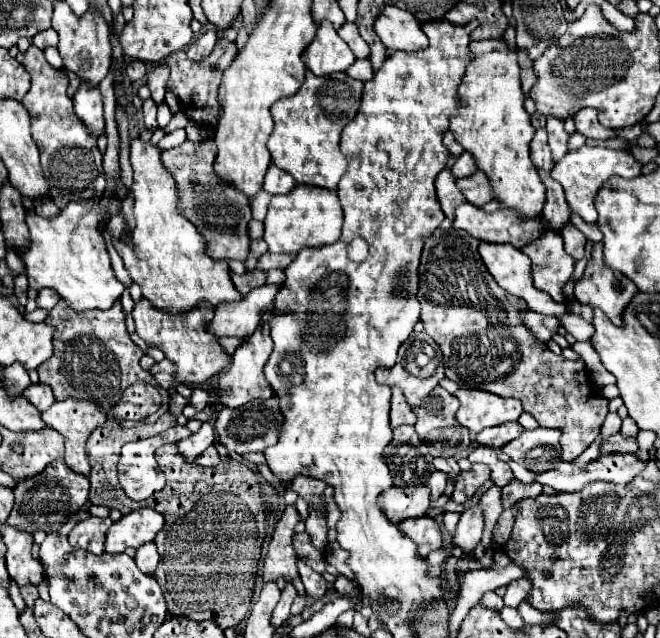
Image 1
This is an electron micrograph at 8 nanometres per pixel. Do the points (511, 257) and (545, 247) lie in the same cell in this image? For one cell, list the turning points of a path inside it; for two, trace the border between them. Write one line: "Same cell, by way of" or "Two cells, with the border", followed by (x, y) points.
Two cells, with the border (522, 249), (522, 252), (531, 260), (533, 285), (544, 294), (549, 295), (553, 303), (564, 303), (567, 301)

